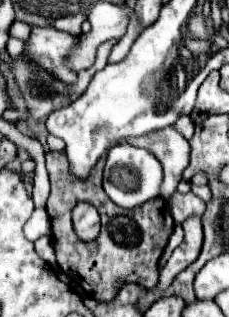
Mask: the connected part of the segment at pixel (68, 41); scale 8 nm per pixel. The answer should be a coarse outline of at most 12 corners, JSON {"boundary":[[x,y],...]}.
{"boundary":[[32,28],[28,58],[66,84],[76,72],[64,66],[78,36],[56,28]]}

